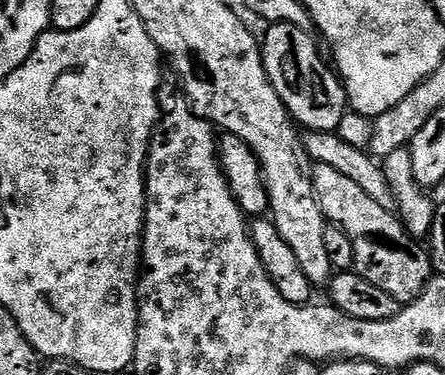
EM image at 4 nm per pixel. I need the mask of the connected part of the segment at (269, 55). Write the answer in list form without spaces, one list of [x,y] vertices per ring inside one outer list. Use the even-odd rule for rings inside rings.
[[[290,23],[272,24],[267,29],[264,38],[262,34],[264,67],[278,92],[278,96],[284,102],[284,107],[301,127],[307,128],[309,131],[339,131],[340,121],[346,113],[344,83],[338,77],[337,71],[329,63],[329,67],[324,63],[324,58],[320,55],[315,40],[311,38],[313,35],[307,30],[292,26]]]

